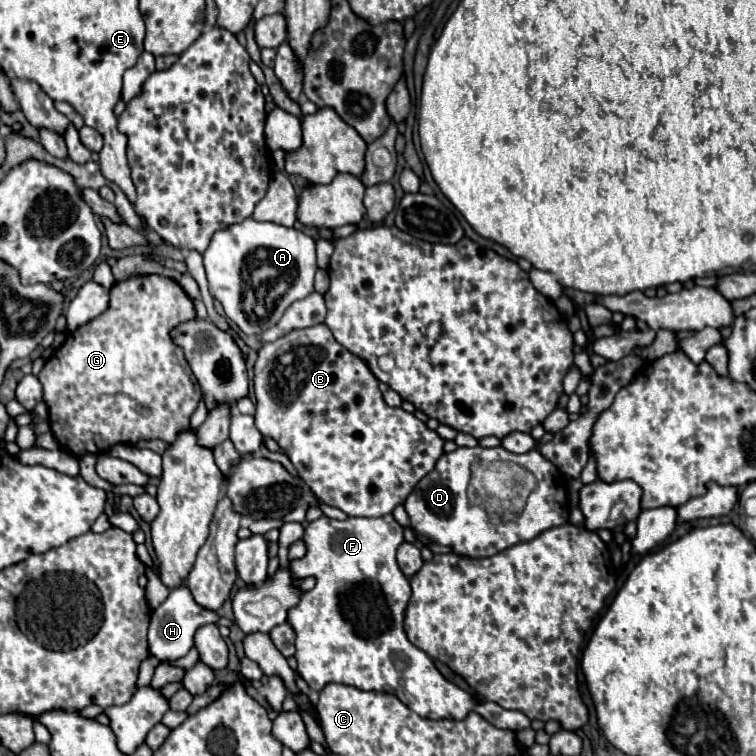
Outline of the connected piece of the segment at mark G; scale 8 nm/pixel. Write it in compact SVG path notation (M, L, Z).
M136 275L110 289L110 307L74 333L66 335L64 345L44 363L38 379L44 387L48 421L52 435L62 451L82 457L86 453L106 453L118 443L136 445L138 441L162 439L174 443L180 431L188 429L190 415L196 411L202 393L182 355L170 339L172 327L194 319L192 299L180 285L164 275Z

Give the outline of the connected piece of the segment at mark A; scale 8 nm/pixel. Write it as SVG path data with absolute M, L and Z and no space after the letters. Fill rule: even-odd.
M244 219L242 223L214 233L208 249L204 251L204 269L212 295L222 303L226 317L240 327L246 335L262 335L274 327L284 311L298 299L308 297L314 291L316 265L316 245L314 239L298 229L288 229L276 223L260 223L254 219Z

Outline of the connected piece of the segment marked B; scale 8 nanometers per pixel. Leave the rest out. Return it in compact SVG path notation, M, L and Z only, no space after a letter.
M322 323L322 325L314 325L314 327L306 327L306 329L296 329L290 331L288 335L266 343L260 347L258 351L258 359L254 365L254 393L256 393L256 427L260 429L262 435L272 437L280 449L290 457L290 461L294 463L294 467L298 469L298 475L302 477L302 481L312 489L312 493L326 505L338 507L342 509L346 515L356 515L356 517L382 517L394 511L396 505L402 505L406 501L406 497L412 493L412 489L416 487L416 483L428 475L436 461L440 459L440 455L444 453L444 439L426 427L426 423L422 423L420 419L416 419L412 413L406 413L402 407L388 407L386 401L382 399L382 393L378 389L378 379L374 377L374 373L368 369L368 365L352 355L350 351L346 351L330 333L330 329Z

